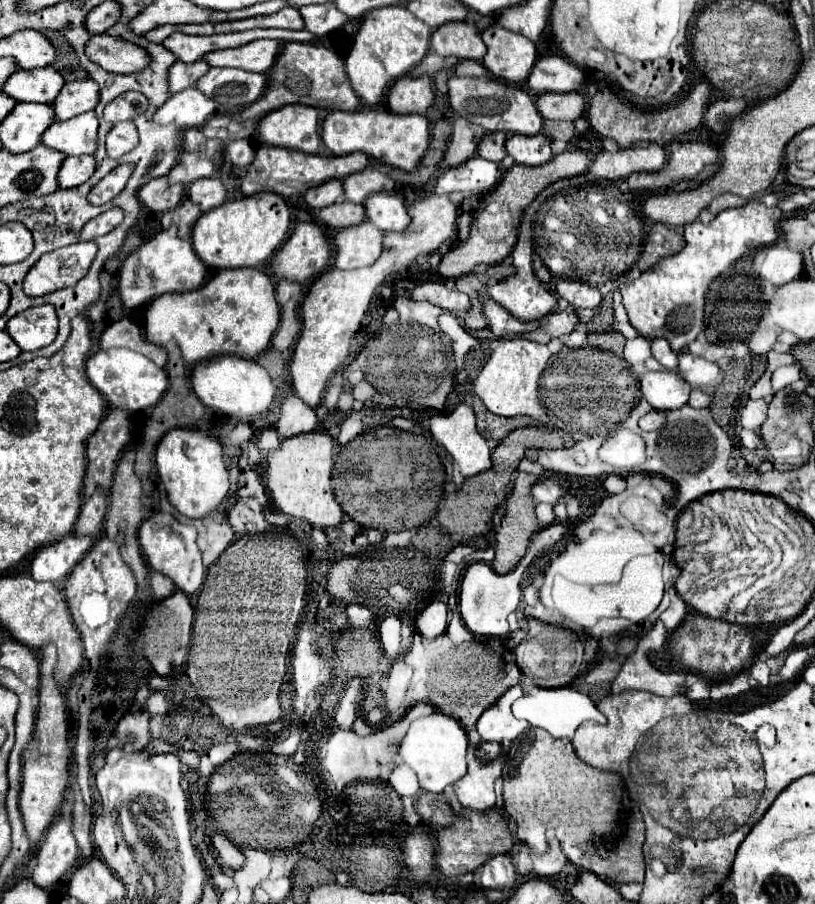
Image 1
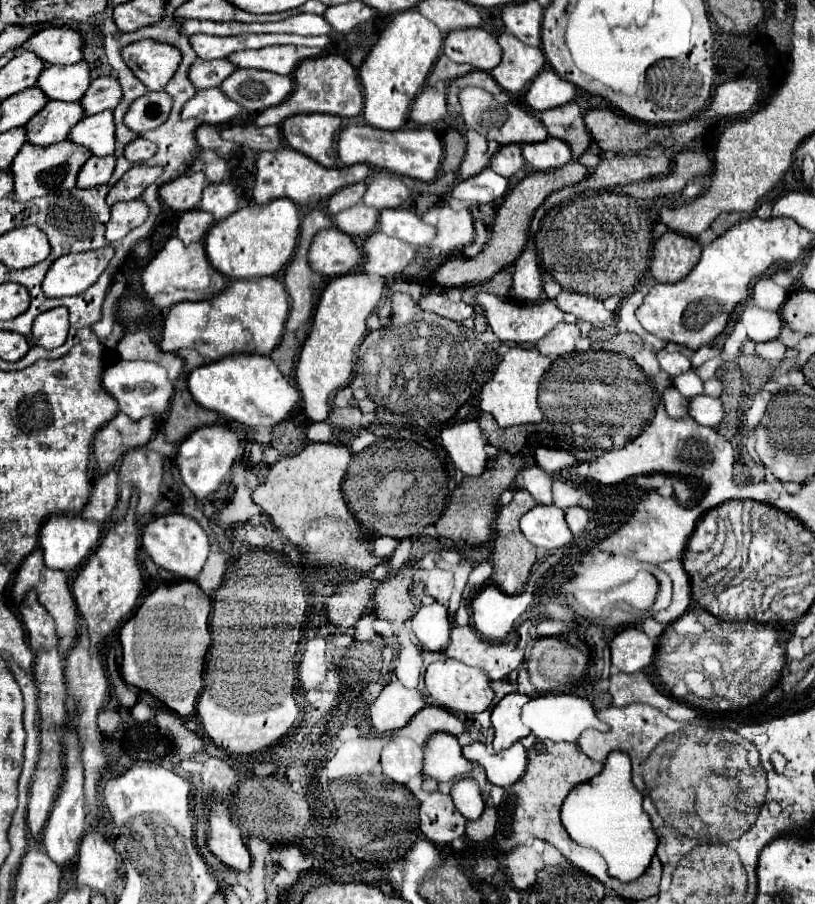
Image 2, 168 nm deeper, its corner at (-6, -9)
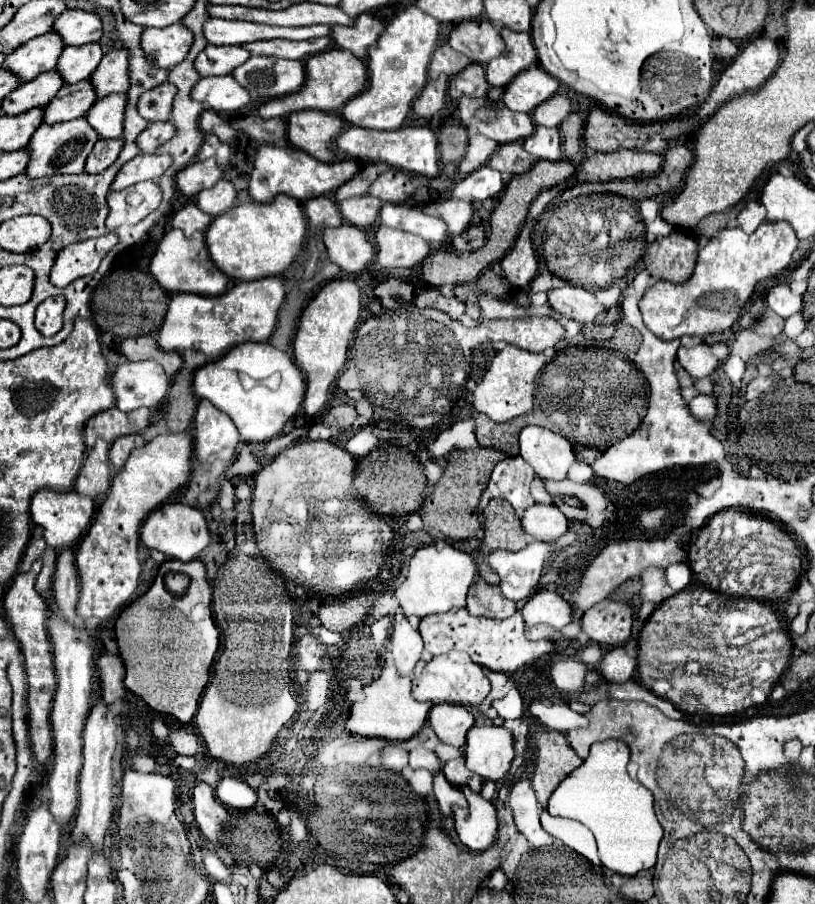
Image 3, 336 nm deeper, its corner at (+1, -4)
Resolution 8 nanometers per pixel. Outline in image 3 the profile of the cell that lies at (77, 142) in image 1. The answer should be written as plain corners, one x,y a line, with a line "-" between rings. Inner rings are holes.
107,95
97,99
87,111
85,119
97,131
99,137
121,137
123,131
123,111
125,111
127,95

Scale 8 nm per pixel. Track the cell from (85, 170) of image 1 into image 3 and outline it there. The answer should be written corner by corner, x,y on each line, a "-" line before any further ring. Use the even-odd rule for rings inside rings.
99,139
91,151
91,155
87,157
85,163
85,173
103,173
107,167
113,165
113,161
117,159
119,151
123,147
123,139

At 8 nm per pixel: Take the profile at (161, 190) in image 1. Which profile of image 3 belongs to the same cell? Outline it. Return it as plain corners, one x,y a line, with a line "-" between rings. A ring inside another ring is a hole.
207,159
207,161
195,161
189,167
185,167
181,173
177,173
175,181
177,181
177,189
183,195
197,195
201,189
207,189
211,185
215,185
219,179
223,177
221,169
217,167
215,159

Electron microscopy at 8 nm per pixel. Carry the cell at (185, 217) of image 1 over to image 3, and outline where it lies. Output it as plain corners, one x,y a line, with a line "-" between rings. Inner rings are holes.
189,203
183,209
179,209
173,217
173,227
181,229
187,237
191,237
195,231
205,231
211,223
211,217
203,213
197,205

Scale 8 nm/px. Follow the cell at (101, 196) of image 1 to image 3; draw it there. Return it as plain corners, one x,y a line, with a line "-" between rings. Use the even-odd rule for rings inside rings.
141,153
121,167
121,171
117,173
111,185
111,191
121,191
141,181
157,181
169,169
169,165
171,165
169,155
155,155
155,153
143,155

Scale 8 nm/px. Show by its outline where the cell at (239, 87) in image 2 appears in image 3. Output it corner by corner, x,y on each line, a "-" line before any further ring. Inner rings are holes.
251,55
231,75
241,87
249,89
251,95
273,99
289,95
303,85
305,65
303,61

